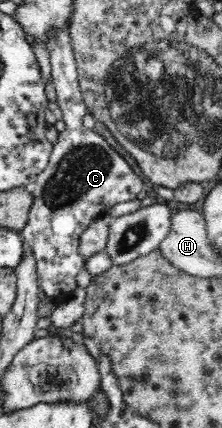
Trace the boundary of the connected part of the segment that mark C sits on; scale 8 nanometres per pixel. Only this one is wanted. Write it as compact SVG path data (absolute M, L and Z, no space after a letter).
M58 30L48 42L52 83L57 99L55 102L63 112L66 130L61 132L58 142L53 145L53 150L43 173L40 173L35 184L31 187L34 200L28 215L28 221L22 229L23 241L32 248L36 259L37 275L48 300L57 302L71 293L77 285L77 273L83 269L86 259L80 253L80 237L93 219L105 216L109 209L118 203L131 201L143 191L143 179L135 173L133 167L99 134L93 132L81 123L88 108L83 100L83 94L78 82L76 59L74 58L74 46L68 30Z

